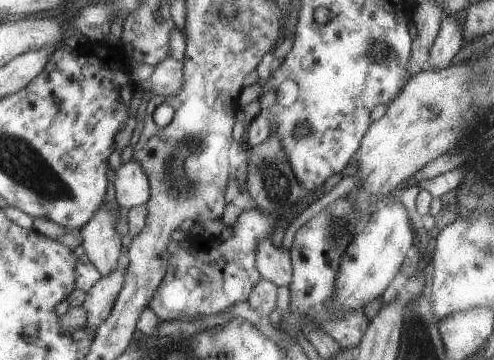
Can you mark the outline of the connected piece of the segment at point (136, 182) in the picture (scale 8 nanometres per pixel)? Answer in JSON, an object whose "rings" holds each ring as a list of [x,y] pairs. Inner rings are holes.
{"rings":[[[132,158],[122,161],[114,176],[115,200],[119,206],[130,209],[146,203],[149,198],[148,180],[138,162]]]}

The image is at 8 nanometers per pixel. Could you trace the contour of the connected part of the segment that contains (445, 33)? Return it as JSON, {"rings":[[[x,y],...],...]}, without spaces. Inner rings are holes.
{"rings":[[[445,13],[441,19],[439,30],[428,52],[425,67],[442,69],[449,65],[453,55],[461,48],[463,31],[455,22],[455,17]]]}

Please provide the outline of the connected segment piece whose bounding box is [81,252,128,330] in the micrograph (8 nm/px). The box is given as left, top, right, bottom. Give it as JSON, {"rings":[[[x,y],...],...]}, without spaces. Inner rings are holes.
{"rings":[[[122,252],[119,255],[115,269],[100,275],[99,280],[85,293],[82,306],[86,312],[85,326],[95,330],[98,324],[110,313],[115,297],[122,287],[128,256]]]}

